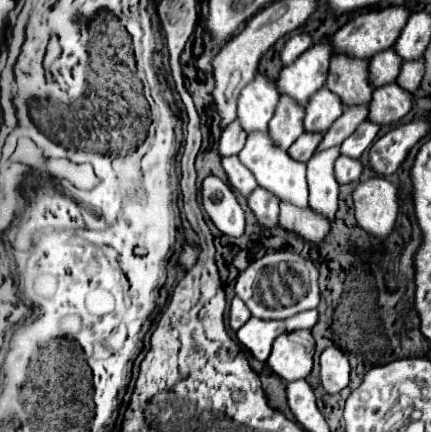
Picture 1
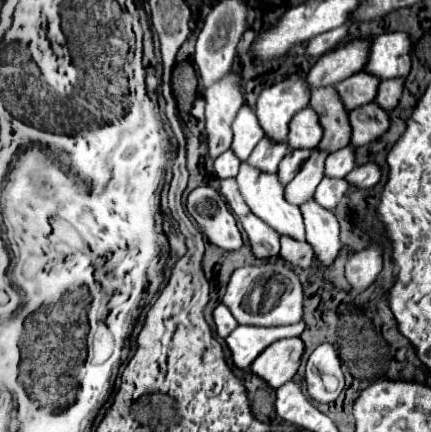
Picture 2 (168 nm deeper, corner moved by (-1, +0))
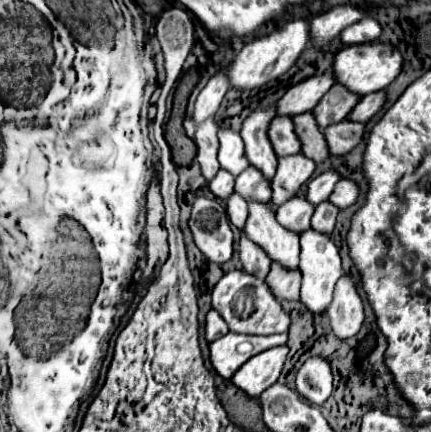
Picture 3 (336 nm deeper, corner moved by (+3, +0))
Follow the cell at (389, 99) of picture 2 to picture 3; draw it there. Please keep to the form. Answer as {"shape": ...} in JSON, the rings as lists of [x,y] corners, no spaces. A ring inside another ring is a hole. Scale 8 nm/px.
{"shape":[[[376,91],[374,95],[364,95],[360,99],[360,103],[354,107],[354,111],[350,113],[350,119],[354,121],[370,121],[382,107],[386,105],[386,91]]]}

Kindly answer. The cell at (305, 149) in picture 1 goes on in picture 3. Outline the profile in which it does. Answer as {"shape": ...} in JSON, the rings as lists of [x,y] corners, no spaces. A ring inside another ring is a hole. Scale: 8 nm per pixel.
{"shape":[[[286,155],[278,159],[278,169],[272,181],[272,201],[276,205],[290,199],[294,193],[302,189],[302,185],[312,177],[316,163],[306,159],[306,155]]]}

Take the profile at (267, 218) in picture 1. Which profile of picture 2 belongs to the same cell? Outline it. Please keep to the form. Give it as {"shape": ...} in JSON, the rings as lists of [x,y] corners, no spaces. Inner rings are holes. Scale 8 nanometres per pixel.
{"shape":[[[246,215],[240,219],[252,253],[256,259],[270,259],[276,257],[280,251],[280,237],[274,235],[274,231],[270,231],[270,227],[266,227],[266,223],[262,223],[260,219],[254,219],[254,215]]]}

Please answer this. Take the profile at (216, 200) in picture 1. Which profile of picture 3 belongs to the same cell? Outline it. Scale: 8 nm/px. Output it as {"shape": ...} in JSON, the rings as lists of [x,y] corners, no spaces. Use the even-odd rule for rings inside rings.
{"shape":[[[198,195],[192,203],[190,229],[198,249],[214,263],[226,263],[232,257],[232,229],[224,201]]]}

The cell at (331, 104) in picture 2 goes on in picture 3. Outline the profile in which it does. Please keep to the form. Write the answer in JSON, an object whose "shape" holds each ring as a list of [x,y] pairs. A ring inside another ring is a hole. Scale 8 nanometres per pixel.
{"shape":[[[306,111],[302,115],[296,115],[292,121],[302,141],[302,153],[316,163],[322,163],[324,159],[328,159],[330,151],[326,147],[326,137],[314,119],[314,113]]]}

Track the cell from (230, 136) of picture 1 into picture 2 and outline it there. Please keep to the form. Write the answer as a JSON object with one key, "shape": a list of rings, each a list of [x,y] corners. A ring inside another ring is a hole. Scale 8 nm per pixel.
{"shape":[[[230,151],[222,153],[216,161],[214,161],[214,173],[216,173],[216,179],[228,179],[228,177],[236,177],[238,175],[238,159],[234,159],[234,155],[230,155]]]}

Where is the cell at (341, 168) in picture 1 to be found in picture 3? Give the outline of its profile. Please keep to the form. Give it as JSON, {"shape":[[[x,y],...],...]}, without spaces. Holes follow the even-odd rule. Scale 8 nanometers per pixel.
{"shape":[[[330,201],[326,203],[320,203],[312,215],[312,227],[320,233],[326,233],[330,235],[332,229],[334,229],[334,223],[336,223],[336,215],[338,215],[338,209],[332,207]]]}

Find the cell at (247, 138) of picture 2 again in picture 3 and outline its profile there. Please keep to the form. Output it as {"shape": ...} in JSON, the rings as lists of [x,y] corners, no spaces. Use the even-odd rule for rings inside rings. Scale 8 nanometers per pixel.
{"shape":[[[220,129],[218,139],[220,139],[218,161],[220,161],[222,169],[230,171],[236,177],[242,169],[248,167],[242,135],[238,131],[234,131],[234,129]]]}

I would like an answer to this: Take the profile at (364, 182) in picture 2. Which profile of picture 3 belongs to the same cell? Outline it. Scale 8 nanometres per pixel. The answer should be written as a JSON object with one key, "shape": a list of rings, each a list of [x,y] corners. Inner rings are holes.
{"shape":[[[340,179],[336,183],[332,195],[330,195],[330,201],[338,209],[346,209],[346,207],[350,207],[350,205],[356,203],[358,195],[360,195],[360,187],[358,187],[356,181],[352,181],[352,179]]]}

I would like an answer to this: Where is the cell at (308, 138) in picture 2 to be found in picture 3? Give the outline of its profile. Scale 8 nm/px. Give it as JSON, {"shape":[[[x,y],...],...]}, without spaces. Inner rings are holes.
{"shape":[[[280,115],[270,123],[270,141],[278,157],[294,155],[302,151],[302,143],[298,143],[298,135],[294,135],[294,123],[290,115]]]}

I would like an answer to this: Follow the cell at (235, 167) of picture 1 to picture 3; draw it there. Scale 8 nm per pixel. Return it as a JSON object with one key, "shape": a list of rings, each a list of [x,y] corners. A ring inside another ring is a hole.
{"shape":[[[234,191],[234,195],[230,195],[230,199],[226,199],[226,211],[228,211],[230,221],[238,229],[242,229],[246,223],[246,217],[248,217],[248,209],[246,209],[246,201],[236,191]]]}

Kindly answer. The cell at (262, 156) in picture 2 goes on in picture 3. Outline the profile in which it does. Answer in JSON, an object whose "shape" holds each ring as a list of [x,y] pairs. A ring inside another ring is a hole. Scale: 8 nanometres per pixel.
{"shape":[[[248,165],[246,171],[236,177],[236,193],[240,193],[244,199],[270,201],[270,181]]]}

